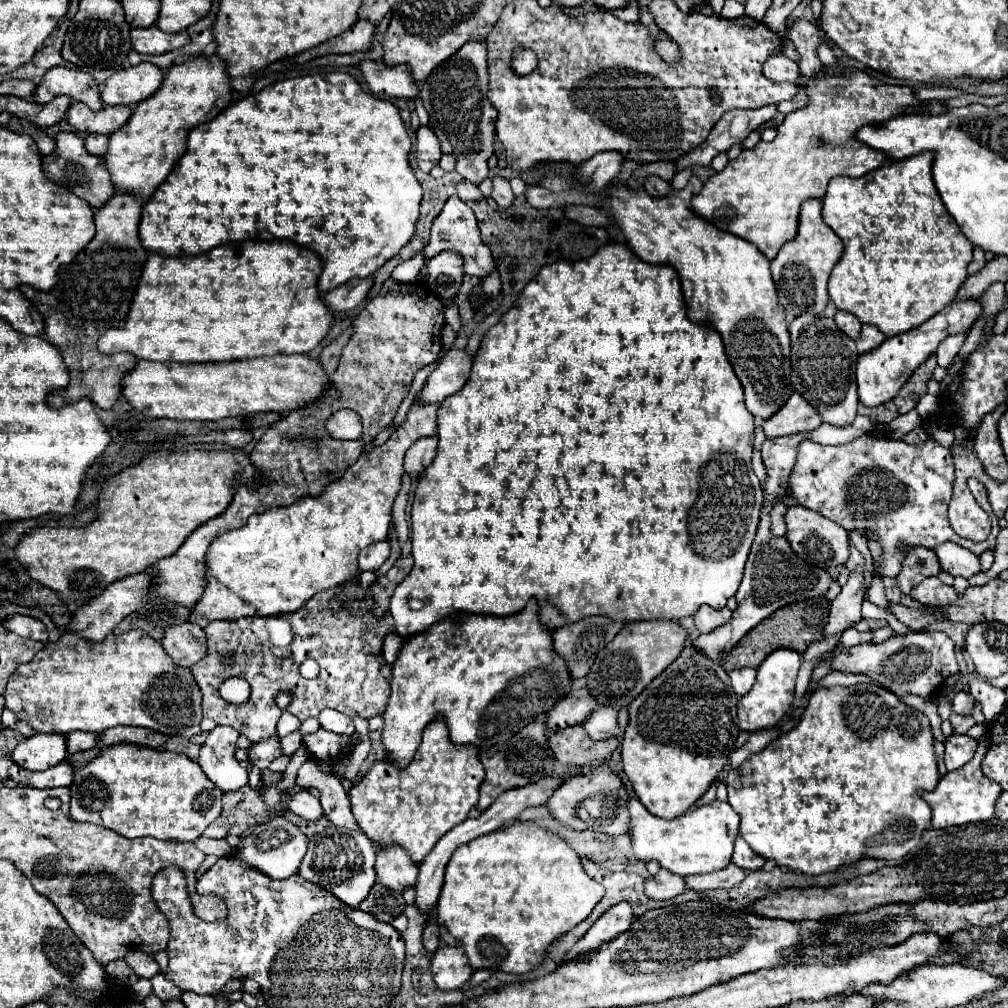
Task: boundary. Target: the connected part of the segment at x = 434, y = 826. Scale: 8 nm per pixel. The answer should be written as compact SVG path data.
M434 720L426 726L422 734L422 744L414 754L414 760L408 768L398 770L388 760L376 762L372 770L352 786L350 804L352 814L360 826L360 830L378 846L398 844L402 846L414 864L420 864L426 854L434 848L434 844L456 824L468 818L470 808L478 802L478 788L484 780L484 766L478 760L478 750L474 746L454 746L448 738L448 728L442 720Z

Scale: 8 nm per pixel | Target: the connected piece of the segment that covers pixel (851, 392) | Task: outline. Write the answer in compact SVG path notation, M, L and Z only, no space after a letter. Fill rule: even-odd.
M800 314L788 326L792 336L792 386L800 392L822 416L834 426L850 424L856 418L856 342L836 326L834 318Z

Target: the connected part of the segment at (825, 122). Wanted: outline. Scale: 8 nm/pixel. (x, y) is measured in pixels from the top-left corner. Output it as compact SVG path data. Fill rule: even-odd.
M828 68L826 78L810 80L808 82L808 94L810 104L802 110L796 110L784 118L784 122L778 126L778 134L772 142L760 142L754 148L744 148L734 160L734 166L728 164L722 172L714 174L700 190L698 196L692 200L692 212L696 212L700 218L708 220L716 228L730 232L738 238L744 238L758 246L758 250L772 260L780 248L792 240L798 232L798 216L800 206L808 198L820 198L826 194L826 186L834 176L850 176L860 178L876 168L880 168L886 162L886 156L878 150L866 148L862 142L854 138L856 130L864 124L878 124L884 120L890 120L898 114L902 114L902 108L918 106L918 100L912 96L912 90L906 86L866 86L858 82L856 74L850 74L848 70Z

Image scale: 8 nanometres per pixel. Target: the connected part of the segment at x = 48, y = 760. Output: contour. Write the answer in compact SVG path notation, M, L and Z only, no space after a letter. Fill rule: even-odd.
M34 734L22 740L10 758L26 770L48 770L66 758L66 740L60 734Z

